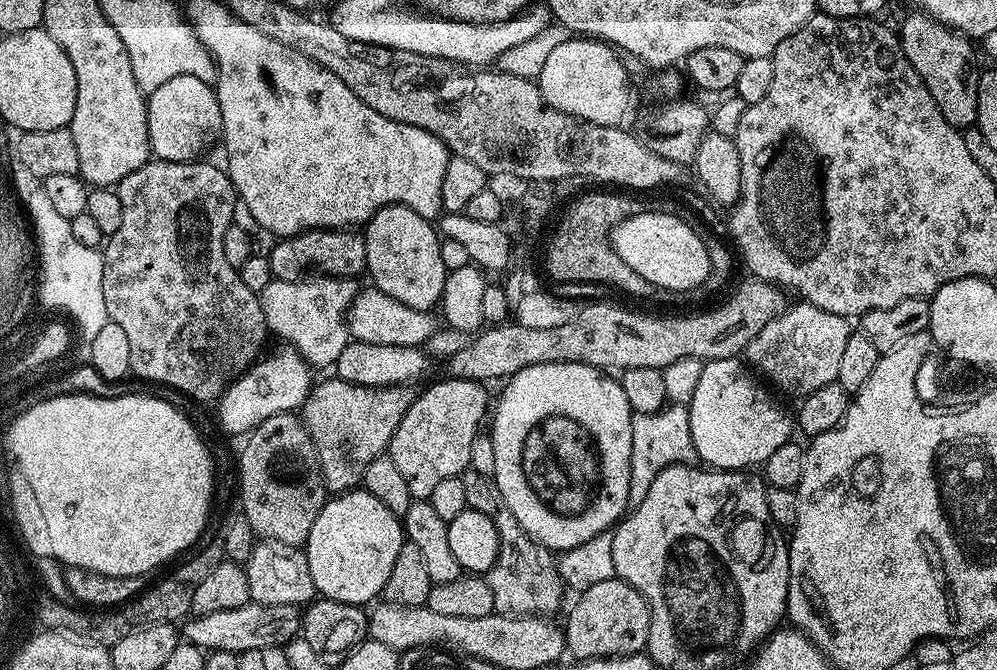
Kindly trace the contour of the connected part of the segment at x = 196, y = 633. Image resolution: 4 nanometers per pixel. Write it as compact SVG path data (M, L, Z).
M251 602L231 608L230 610L218 610L207 612L205 616L193 615L185 619L182 624L182 636L187 643L213 652L249 652L259 648L283 648L291 640L297 639L302 632L302 612L297 605L270 606L269 604L253 604Z

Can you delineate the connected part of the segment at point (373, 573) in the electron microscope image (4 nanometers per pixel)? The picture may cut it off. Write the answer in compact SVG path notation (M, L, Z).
M353 490L325 499L314 526L310 526L306 545L310 578L314 578L317 593L326 600L361 606L367 605L367 600L375 601L383 593L394 558L398 558L404 543L401 517L386 510L374 494Z

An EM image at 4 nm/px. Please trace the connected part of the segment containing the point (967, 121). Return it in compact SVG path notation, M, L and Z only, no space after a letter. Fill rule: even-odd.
M912 10L901 22L898 35L900 48L906 54L910 66L914 66L918 78L922 78L926 90L930 90L930 98L934 98L938 110L942 110L942 118L946 118L950 126L961 130L973 127L978 114L980 77L976 68L976 52L972 49L973 41L963 32L956 32L919 10Z

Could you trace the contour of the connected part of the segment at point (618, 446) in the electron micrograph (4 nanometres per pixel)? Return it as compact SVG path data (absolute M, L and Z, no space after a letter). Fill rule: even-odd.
M550 362L538 366L526 366L526 370L518 370L518 374L507 377L504 386L500 401L497 404L495 401L494 404L496 417L492 420L492 432L490 431L490 438L494 442L494 470L496 471L494 479L498 490L502 490L502 498L506 498L506 506L510 506L510 514L518 518L518 526L522 526L522 530L526 530L530 538L534 538L542 546L551 548L556 554L570 551L571 548L589 542L596 535L609 531L630 508L628 498L630 494L630 442L634 413L630 402L626 402L626 390L622 390L619 379L589 364Z

